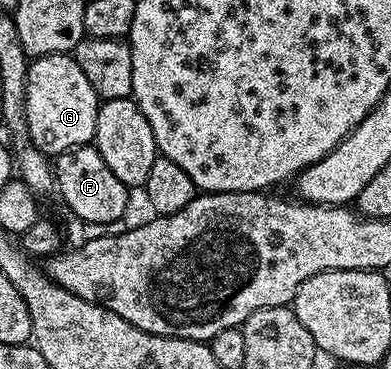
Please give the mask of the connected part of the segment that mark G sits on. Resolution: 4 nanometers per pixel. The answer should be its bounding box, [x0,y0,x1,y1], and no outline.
[25,53,99,155]

